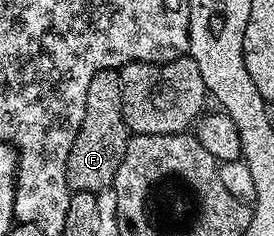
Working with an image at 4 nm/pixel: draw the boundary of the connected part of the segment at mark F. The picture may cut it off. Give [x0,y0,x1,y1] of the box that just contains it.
[67,70,130,192]

